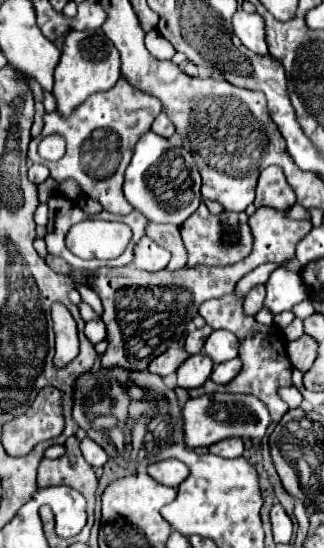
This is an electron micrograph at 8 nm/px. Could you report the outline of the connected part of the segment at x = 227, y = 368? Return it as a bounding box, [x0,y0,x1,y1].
[210,358,242,384]

